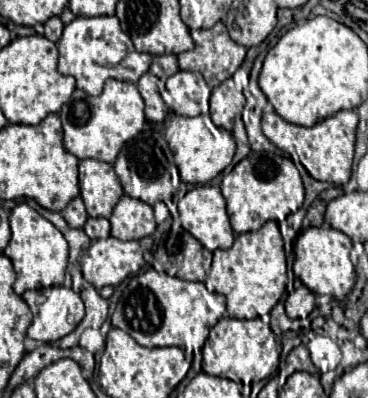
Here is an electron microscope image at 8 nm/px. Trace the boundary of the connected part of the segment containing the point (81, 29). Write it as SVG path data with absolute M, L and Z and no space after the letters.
M116 16L74 18L70 24L64 26L64 34L58 42L58 50L60 50L58 72L64 76L74 76L76 88L84 90L90 96L98 96L108 78L116 78L124 82L138 82L140 76L148 72L150 62L152 62L150 54L142 54L134 50L132 40L120 30Z

